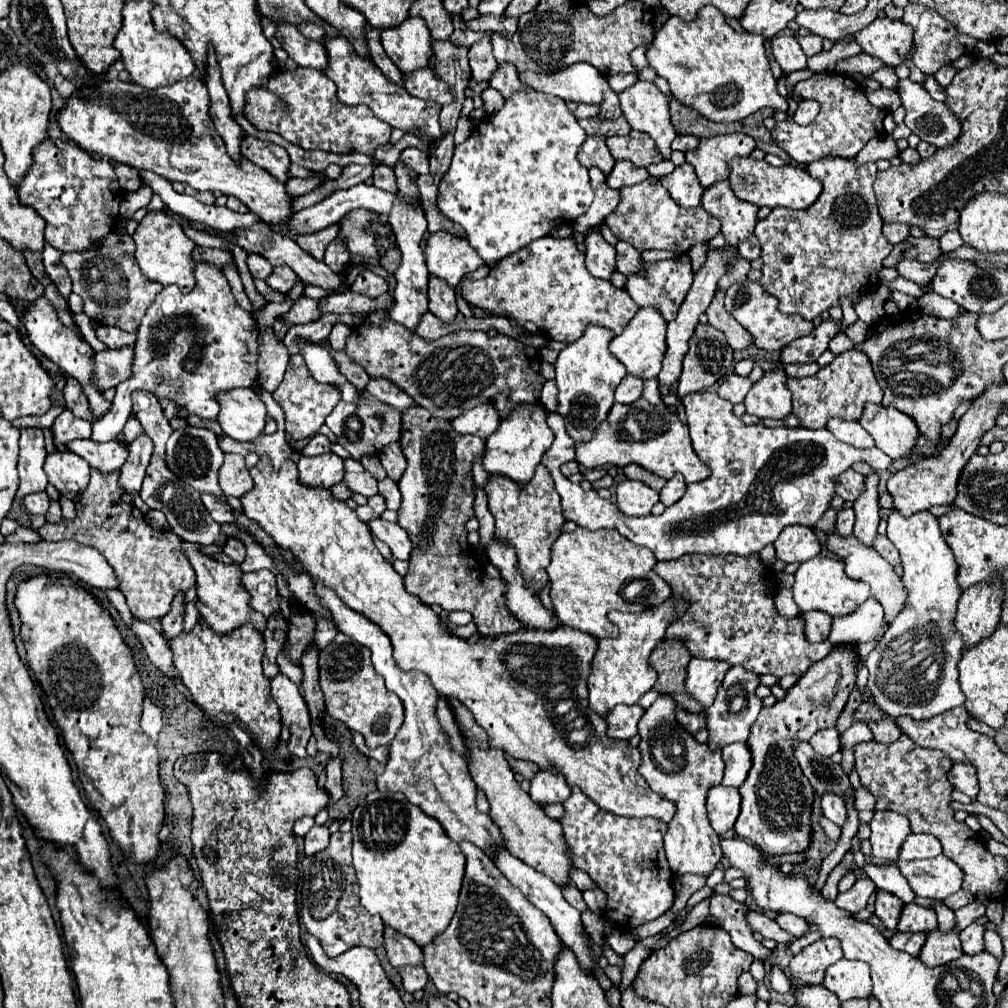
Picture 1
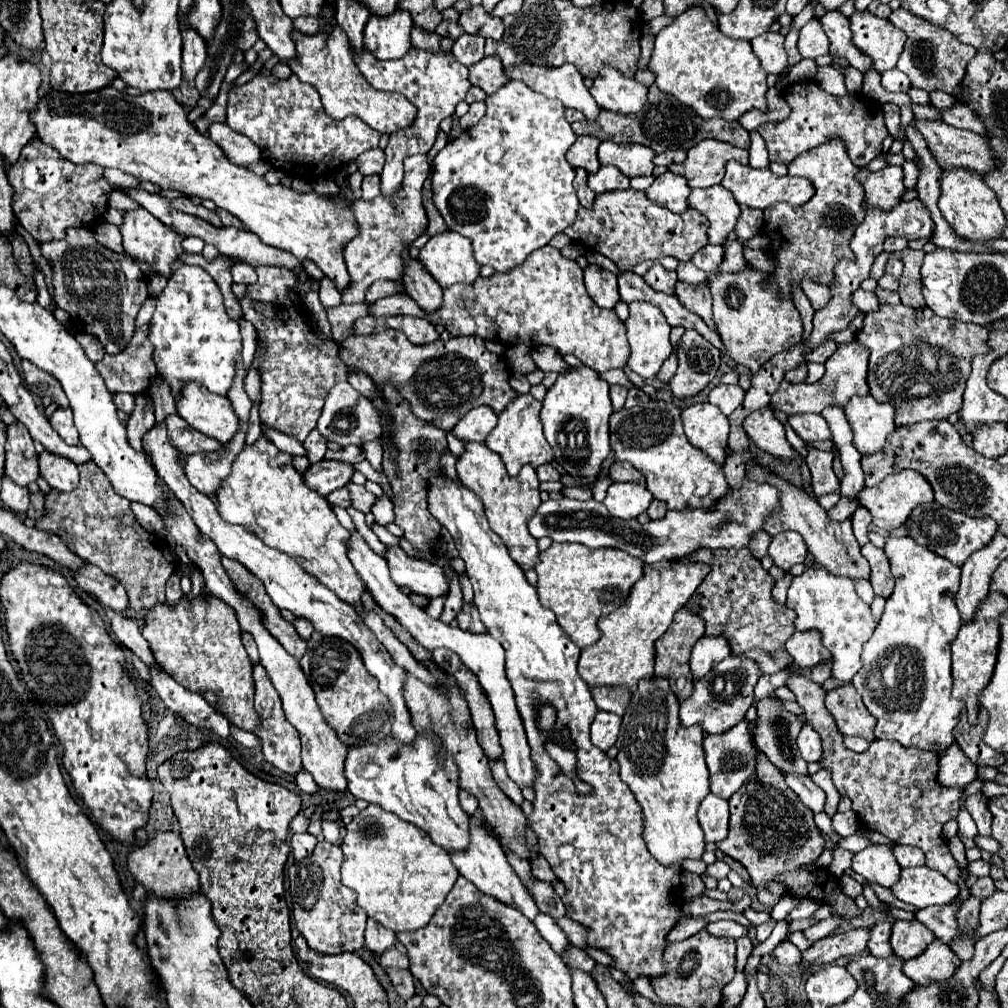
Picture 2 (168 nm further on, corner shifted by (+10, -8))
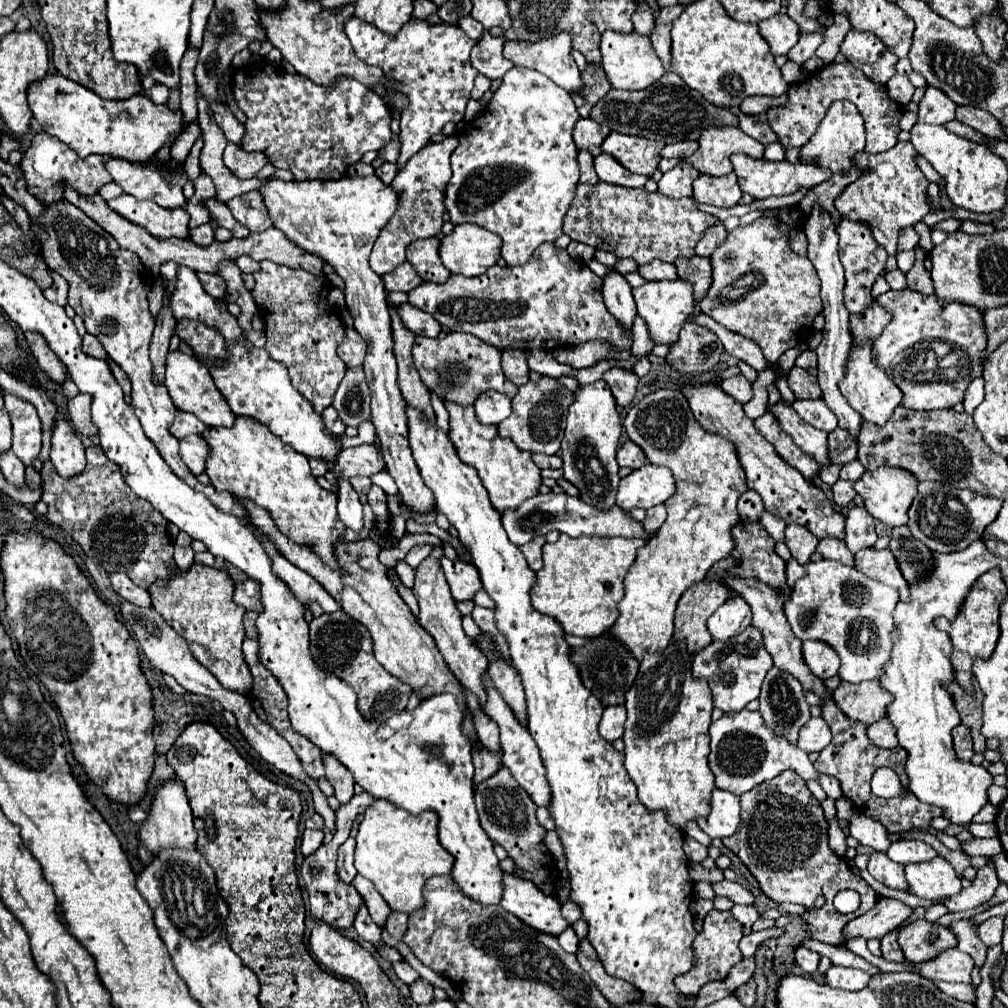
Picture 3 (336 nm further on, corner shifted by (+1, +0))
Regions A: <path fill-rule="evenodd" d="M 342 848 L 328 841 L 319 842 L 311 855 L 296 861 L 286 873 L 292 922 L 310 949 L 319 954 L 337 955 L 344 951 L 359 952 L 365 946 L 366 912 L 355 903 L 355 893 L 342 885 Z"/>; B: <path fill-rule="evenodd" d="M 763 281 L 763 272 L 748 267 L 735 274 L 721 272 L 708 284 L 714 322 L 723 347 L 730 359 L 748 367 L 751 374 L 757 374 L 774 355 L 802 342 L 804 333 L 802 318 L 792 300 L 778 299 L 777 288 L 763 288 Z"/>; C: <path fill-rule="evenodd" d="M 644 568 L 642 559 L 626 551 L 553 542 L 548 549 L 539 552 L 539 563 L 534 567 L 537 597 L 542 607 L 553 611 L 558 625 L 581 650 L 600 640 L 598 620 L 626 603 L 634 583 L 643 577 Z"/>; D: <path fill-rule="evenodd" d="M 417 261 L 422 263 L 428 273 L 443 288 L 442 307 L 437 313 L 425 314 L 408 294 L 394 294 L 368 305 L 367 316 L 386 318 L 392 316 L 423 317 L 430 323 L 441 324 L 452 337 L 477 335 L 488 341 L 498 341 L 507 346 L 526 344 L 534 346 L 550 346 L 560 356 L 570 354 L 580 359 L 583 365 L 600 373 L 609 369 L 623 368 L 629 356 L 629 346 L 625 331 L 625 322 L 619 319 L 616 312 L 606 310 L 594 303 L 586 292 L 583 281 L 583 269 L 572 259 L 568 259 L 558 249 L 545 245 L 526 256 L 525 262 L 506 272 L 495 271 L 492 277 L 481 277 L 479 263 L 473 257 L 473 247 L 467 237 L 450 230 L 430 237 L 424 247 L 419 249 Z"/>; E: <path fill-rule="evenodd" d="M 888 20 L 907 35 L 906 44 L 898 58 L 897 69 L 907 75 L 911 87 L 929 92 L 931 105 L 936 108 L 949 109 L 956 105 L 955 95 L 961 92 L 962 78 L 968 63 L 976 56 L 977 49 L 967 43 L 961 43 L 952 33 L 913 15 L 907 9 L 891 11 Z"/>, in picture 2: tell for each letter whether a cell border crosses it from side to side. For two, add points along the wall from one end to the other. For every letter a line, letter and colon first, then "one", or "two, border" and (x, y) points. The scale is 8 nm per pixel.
A: one
B: one
C: one
D: two, border (479, 276), (470, 283), (455, 283), (443, 289)
E: two, border (929, 92), (937, 88), (954, 96)

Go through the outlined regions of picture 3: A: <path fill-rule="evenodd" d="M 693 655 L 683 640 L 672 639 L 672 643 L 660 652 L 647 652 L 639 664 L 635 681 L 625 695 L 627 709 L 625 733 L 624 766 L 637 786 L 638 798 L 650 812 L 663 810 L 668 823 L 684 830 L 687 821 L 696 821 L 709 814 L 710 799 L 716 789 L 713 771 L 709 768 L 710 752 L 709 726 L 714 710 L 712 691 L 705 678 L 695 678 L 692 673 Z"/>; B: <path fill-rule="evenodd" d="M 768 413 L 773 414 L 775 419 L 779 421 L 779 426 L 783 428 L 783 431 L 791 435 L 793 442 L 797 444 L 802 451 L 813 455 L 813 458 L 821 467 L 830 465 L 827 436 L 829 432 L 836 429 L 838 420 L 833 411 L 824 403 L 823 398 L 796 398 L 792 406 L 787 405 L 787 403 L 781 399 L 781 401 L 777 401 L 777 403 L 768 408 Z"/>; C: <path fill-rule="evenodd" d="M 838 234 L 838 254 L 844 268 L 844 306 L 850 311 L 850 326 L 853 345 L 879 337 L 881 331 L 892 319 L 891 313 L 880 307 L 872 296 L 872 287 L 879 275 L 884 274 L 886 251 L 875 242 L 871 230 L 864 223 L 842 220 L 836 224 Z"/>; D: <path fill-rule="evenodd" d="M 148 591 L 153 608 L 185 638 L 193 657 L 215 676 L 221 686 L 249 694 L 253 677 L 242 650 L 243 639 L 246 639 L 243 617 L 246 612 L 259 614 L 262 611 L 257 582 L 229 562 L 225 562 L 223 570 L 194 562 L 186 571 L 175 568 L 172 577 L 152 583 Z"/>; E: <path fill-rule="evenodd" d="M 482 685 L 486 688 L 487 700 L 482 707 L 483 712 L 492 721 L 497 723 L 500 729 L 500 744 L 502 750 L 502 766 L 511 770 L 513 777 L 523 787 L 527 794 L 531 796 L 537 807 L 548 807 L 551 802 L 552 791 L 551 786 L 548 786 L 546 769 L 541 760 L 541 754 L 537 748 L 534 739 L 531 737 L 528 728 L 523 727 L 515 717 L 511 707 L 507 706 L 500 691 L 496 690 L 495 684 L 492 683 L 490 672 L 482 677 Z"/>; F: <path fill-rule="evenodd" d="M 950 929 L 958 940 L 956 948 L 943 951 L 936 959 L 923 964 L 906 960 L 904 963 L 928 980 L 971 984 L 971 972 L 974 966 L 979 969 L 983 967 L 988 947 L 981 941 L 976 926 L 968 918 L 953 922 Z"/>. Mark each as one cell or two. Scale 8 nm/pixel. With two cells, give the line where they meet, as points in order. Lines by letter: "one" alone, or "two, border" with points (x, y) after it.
A: one
B: two, border (792, 406), (801, 418), (828, 433)
C: two, border (874, 298), (871, 304), (860, 313), (850, 314)
D: two, border (223, 569), (233, 583), (232, 600), (246, 611)
E: one
F: two, border (955, 948), (966, 952), (973, 960), (974, 965)

